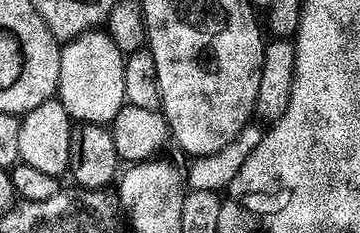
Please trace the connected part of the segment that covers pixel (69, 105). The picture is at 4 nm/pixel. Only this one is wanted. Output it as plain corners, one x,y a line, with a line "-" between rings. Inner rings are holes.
106,29
86,30
60,49
61,72
57,97
76,122
110,124
127,102
125,96
125,52
117,48

